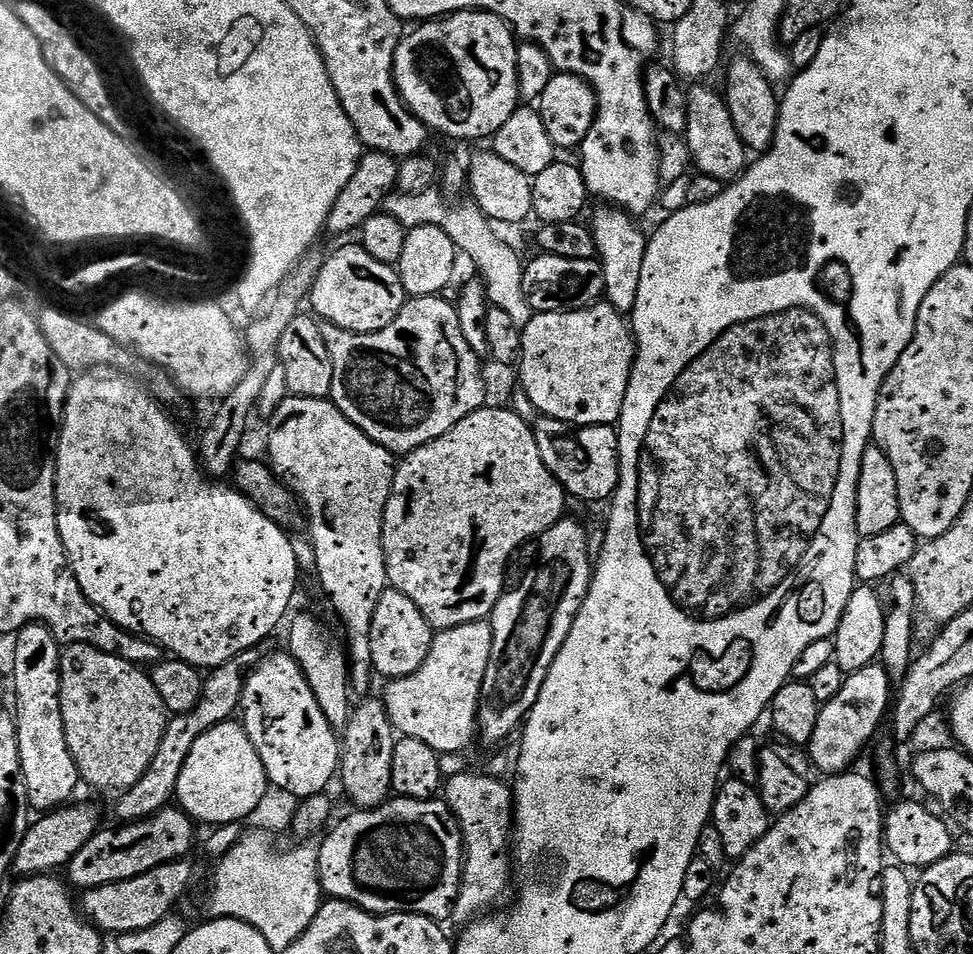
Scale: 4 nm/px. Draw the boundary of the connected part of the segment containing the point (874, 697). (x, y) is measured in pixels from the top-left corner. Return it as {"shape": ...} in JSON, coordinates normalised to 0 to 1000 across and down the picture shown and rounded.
{"shape":[[[903,695],[868,708],[865,723],[844,741],[837,769],[828,781],[828,787],[835,791],[835,801],[843,811],[862,811],[879,802],[876,800],[883,795],[884,787],[901,775],[904,758],[908,755],[910,758],[914,749],[918,730],[919,720],[912,702]]]}

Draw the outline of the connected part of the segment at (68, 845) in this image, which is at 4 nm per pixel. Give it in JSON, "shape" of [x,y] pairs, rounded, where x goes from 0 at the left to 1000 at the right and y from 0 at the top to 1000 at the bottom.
{"shape":[[[71,842],[65,847],[59,847],[40,856],[41,861],[34,863],[29,873],[23,878],[23,883],[16,892],[15,913],[22,919],[53,916],[65,911],[104,871],[103,851],[95,843]]]}

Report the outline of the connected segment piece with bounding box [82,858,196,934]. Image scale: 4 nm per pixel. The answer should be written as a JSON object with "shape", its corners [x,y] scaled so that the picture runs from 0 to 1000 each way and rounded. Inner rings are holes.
{"shape":[[[190,899],[180,901],[174,906],[162,908],[158,912],[154,912],[150,916],[142,916],[142,920],[134,920],[125,925],[113,925],[104,931],[92,931],[85,936],[86,952],[84,948],[84,956],[90,968],[99,970],[104,978],[119,977],[118,979],[126,979],[129,977],[141,977],[142,975],[150,975],[154,971],[158,971],[162,966],[173,964],[176,961],[177,951],[188,941],[193,935],[193,930],[197,927],[201,914],[197,911],[196,900]]]}

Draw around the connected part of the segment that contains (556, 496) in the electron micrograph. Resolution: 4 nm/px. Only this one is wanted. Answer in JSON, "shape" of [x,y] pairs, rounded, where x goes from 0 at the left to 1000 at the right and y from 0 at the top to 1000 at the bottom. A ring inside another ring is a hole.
{"shape":[[[522,426],[518,428],[495,427],[489,432],[484,432],[482,436],[475,438],[475,442],[471,442],[471,447],[467,447],[458,455],[454,455],[454,459],[443,461],[442,464],[435,465],[434,469],[418,475],[410,483],[407,492],[403,517],[397,526],[395,536],[395,584],[397,585],[399,611],[413,623],[417,623],[417,627],[421,627],[421,631],[425,631],[425,635],[430,635],[430,639],[434,639],[434,644],[440,649],[445,659],[455,660],[483,652],[502,650],[508,635],[520,619],[518,599],[522,595],[522,586],[542,566],[550,567],[561,555],[572,549],[581,540],[581,514],[569,501],[569,497],[565,497],[561,484],[557,484],[557,476],[553,476],[553,463],[548,445],[542,444],[532,433],[525,432],[525,430],[526,428]]]}

